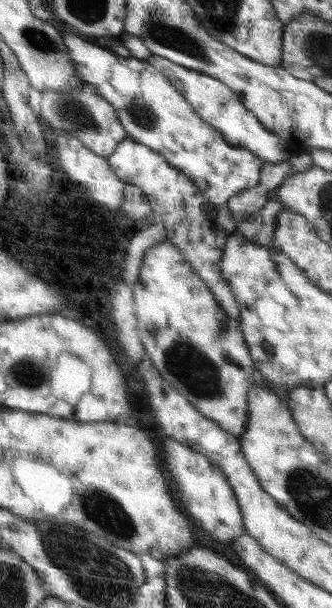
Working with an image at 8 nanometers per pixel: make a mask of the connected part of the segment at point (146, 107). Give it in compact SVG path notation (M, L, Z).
M68 30L64 32L63 42L75 62L77 76L92 85L97 93L104 96L116 109L119 122L125 128L128 137L159 152L169 164L181 171L211 204L220 208L234 196L259 184L261 169L266 161L261 160L253 150L230 144L219 129L204 122L181 92L169 83L162 71L155 69L146 60L121 57L111 49L87 42L78 34Z

